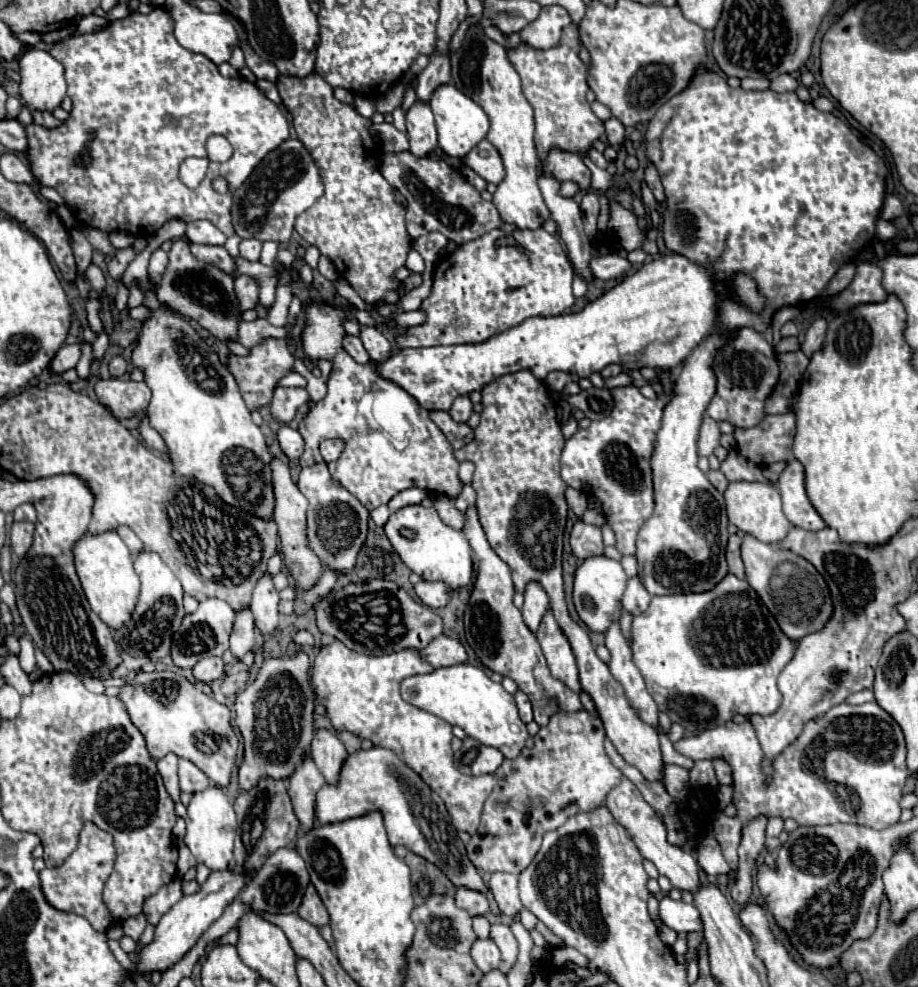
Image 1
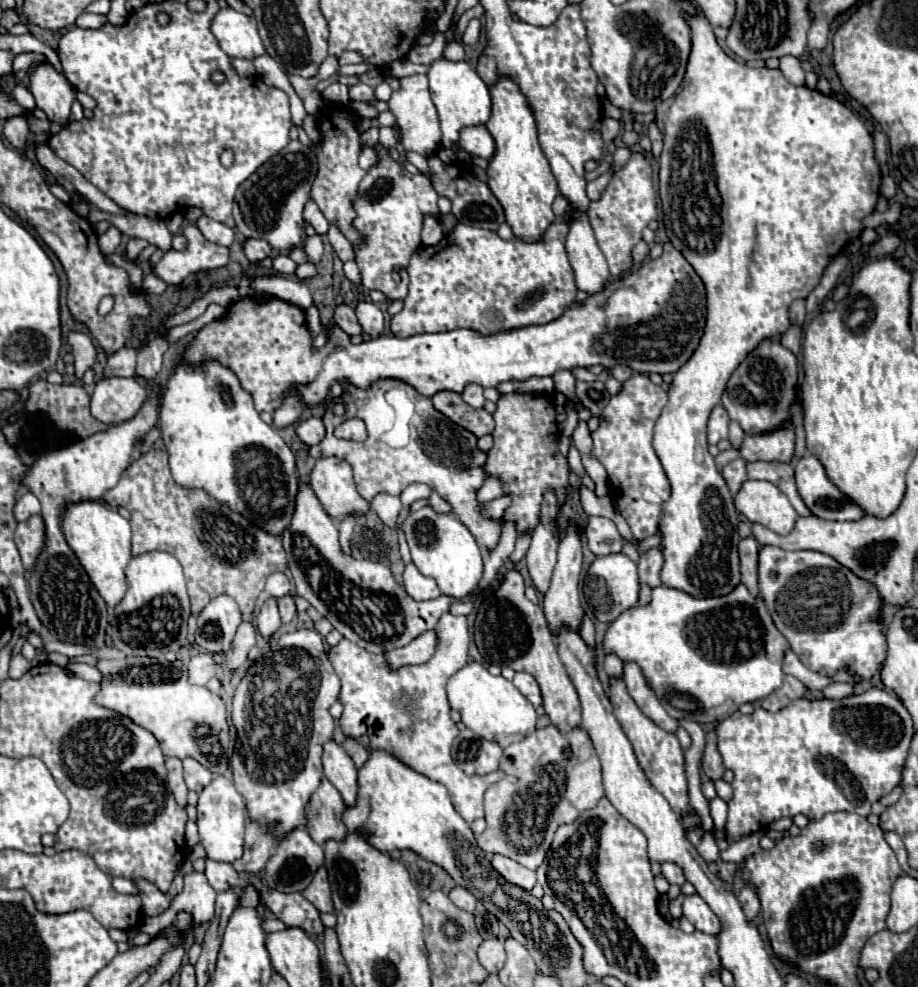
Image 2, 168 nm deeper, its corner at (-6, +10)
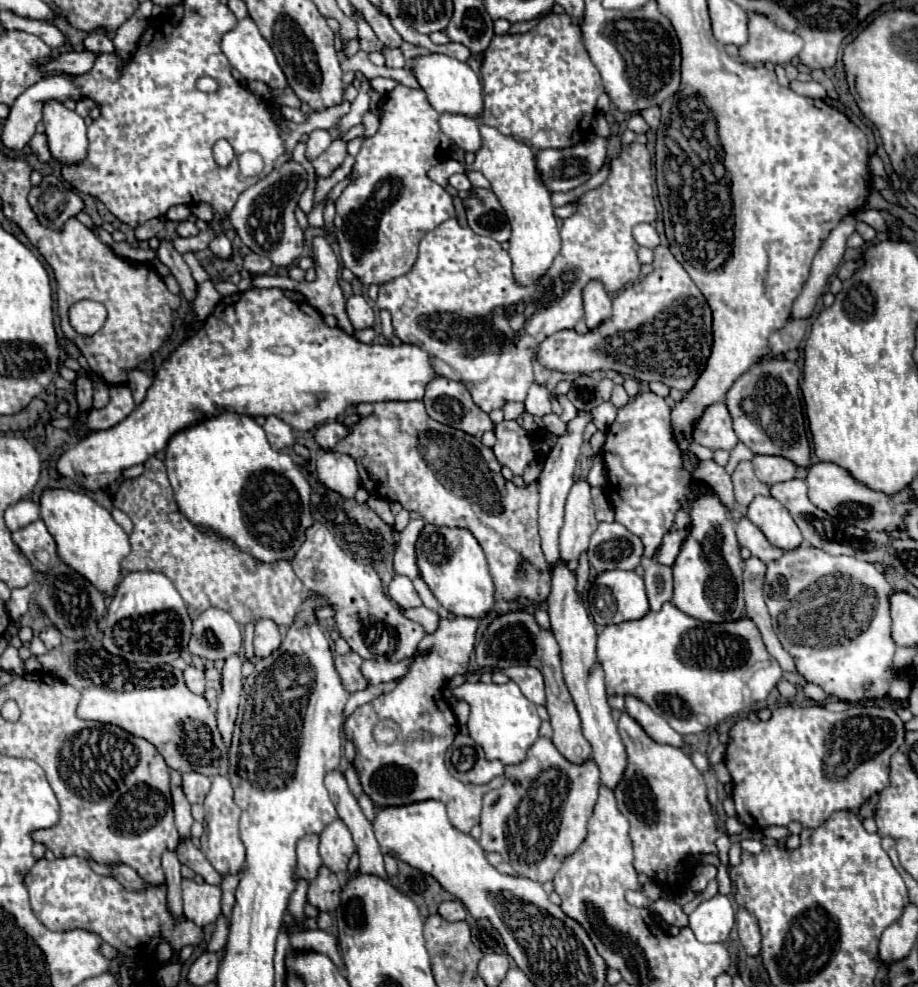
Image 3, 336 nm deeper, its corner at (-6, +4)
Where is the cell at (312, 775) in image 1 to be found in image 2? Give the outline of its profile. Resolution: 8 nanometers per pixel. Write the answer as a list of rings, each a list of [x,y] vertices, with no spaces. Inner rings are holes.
[[[325,777],[321,779],[319,789],[313,793],[307,805],[307,831],[319,845],[327,839],[343,839],[347,833],[347,827],[341,823],[341,813],[345,809],[345,803],[341,801],[341,795]]]

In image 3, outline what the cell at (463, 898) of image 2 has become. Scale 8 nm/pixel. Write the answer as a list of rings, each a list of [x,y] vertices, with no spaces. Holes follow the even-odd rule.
[[[445,901],[445,903],[439,905],[437,913],[443,919],[447,919],[447,921],[463,921],[465,915],[467,915],[467,911],[465,911],[465,907],[463,907],[461,901]]]

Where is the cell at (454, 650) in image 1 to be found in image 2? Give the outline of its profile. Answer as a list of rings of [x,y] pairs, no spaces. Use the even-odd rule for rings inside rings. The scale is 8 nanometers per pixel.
[[[431,629],[431,631],[425,631],[421,637],[413,639],[409,645],[385,653],[385,659],[393,669],[401,665],[419,665],[429,661],[435,649],[437,649],[437,631]]]

